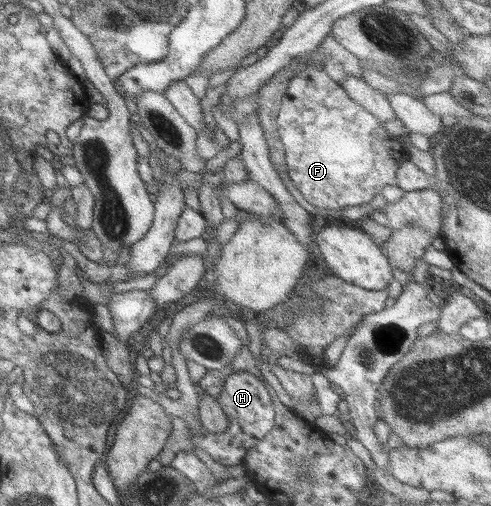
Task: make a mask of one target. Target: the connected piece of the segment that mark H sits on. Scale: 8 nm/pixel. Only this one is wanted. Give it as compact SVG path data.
M238 371L228 375L221 389L216 402L228 419L227 427L223 431L211 433L199 425L196 430L188 429L188 440L192 447L204 451L213 461L226 467L233 467L241 464L246 453L274 426L274 409L271 409L271 399L265 391L261 378L250 373Z

